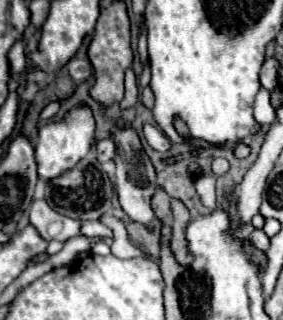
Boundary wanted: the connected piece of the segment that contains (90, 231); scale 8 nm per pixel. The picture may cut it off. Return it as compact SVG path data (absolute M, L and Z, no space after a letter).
M85 221L81 227L81 235L86 237L109 237L113 238L113 232L100 221Z

